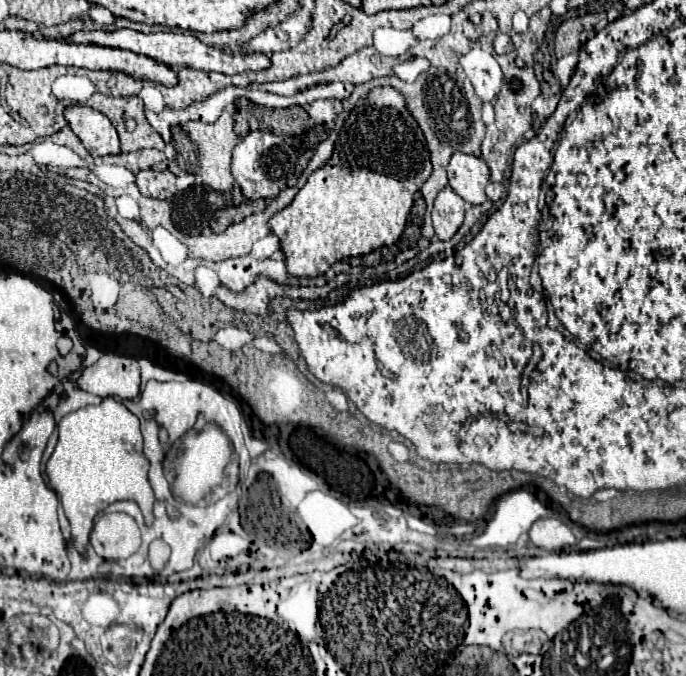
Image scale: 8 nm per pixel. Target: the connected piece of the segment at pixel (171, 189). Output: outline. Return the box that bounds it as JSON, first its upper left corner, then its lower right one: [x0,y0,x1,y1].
[136,171,176,199]

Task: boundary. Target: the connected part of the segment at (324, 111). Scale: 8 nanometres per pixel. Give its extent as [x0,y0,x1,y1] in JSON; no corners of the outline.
[308,99,342,123]

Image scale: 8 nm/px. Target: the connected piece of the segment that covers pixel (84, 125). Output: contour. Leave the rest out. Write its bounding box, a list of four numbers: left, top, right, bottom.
[64,105,120,157]

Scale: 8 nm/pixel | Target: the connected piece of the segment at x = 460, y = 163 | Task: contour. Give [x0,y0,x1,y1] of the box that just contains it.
[448,151,490,205]

